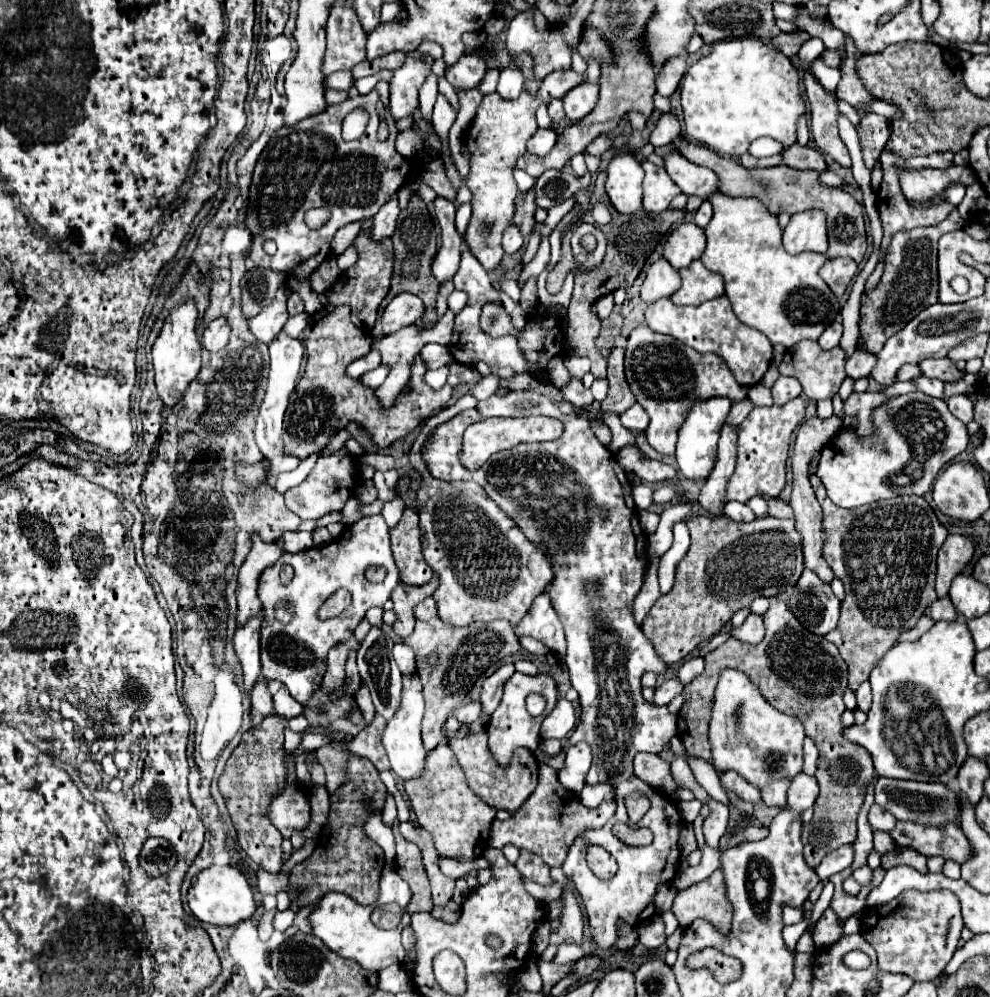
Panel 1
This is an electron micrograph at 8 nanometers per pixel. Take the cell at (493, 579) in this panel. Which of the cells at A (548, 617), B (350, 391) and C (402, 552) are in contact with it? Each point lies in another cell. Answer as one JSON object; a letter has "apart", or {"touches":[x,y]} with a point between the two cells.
{"A":{"touches":[529,608]},"B":{"touches":[431,415]},"C":{"touches":[421,547]}}

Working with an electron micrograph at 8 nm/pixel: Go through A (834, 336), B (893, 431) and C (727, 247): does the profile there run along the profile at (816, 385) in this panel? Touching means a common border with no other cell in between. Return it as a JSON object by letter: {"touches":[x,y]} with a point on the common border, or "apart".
{"A":{"touches":[826,349]},"B":"apart","C":{"touches":[800,341]}}

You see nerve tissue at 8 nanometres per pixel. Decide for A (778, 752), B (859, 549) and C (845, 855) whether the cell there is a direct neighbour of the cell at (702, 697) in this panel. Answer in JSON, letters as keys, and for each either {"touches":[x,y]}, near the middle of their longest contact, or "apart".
{"A":{"touches":[759,693]},"B":{"touches":[840,656]},"C":{"touches":[830,851]}}

